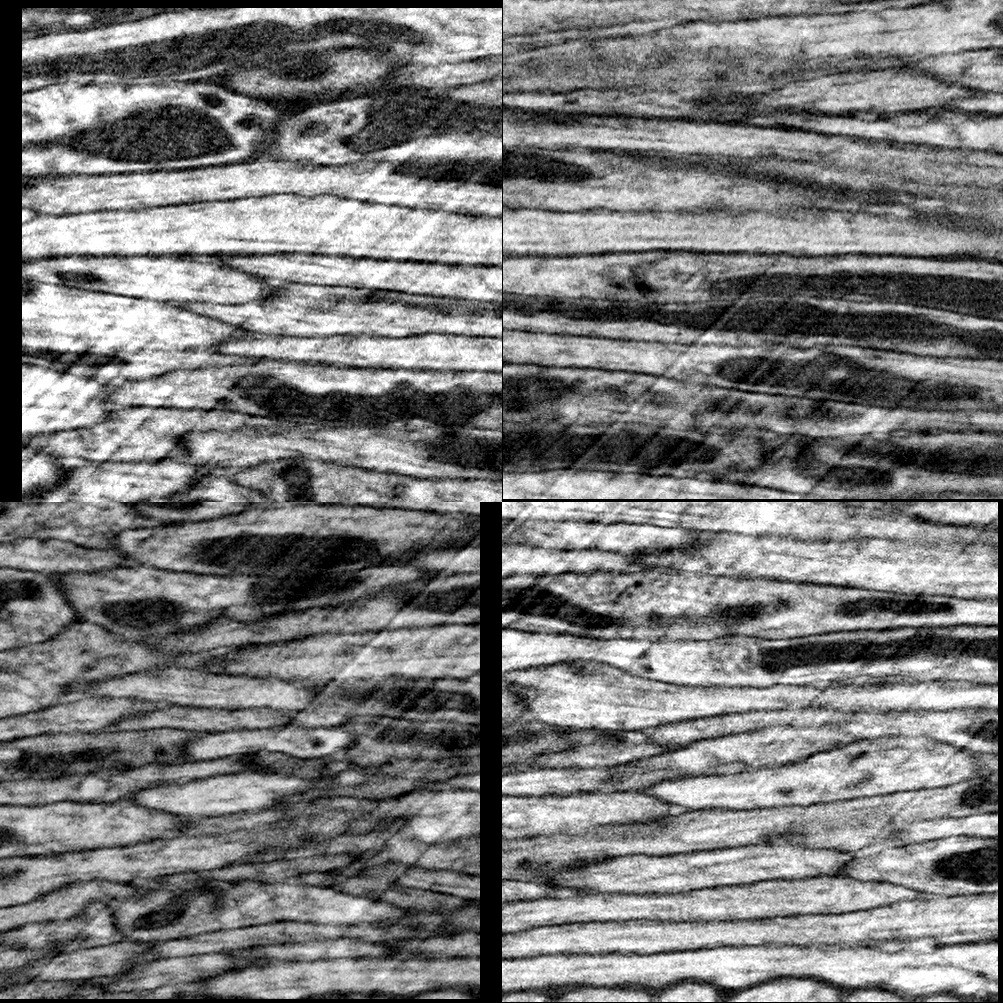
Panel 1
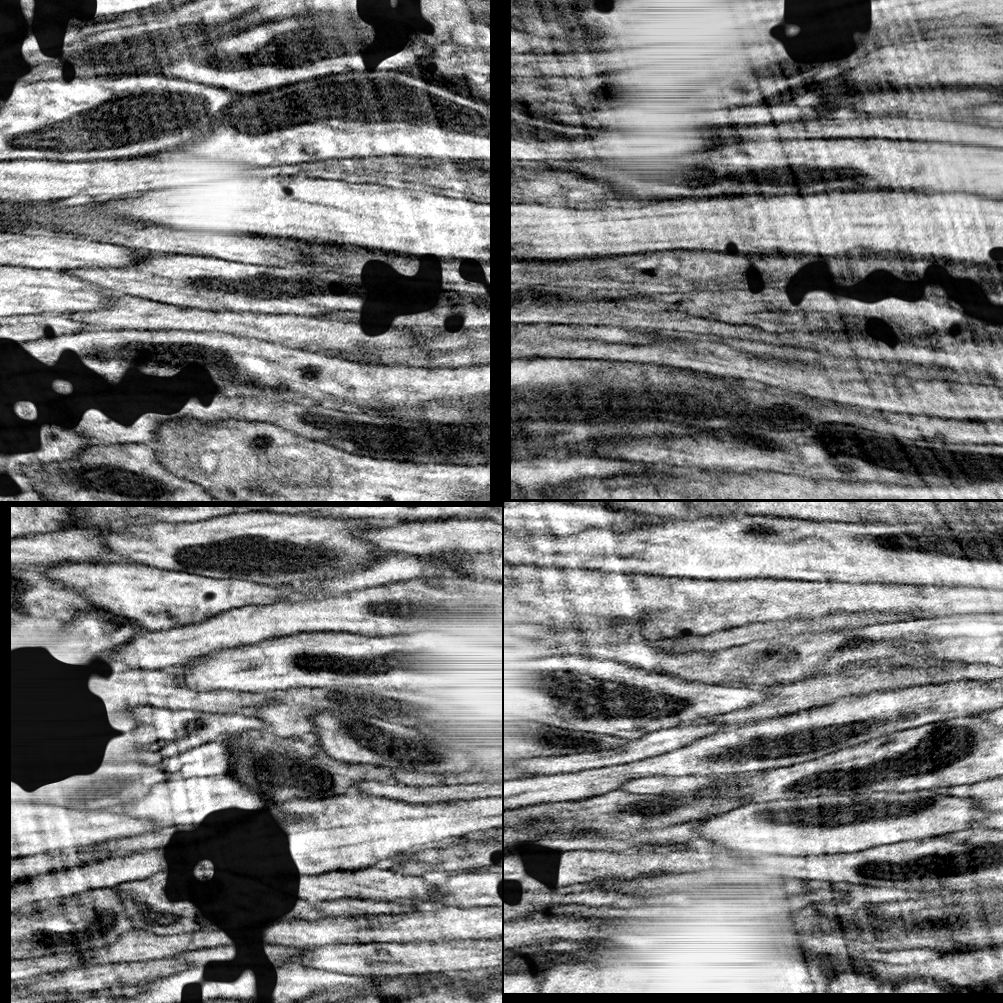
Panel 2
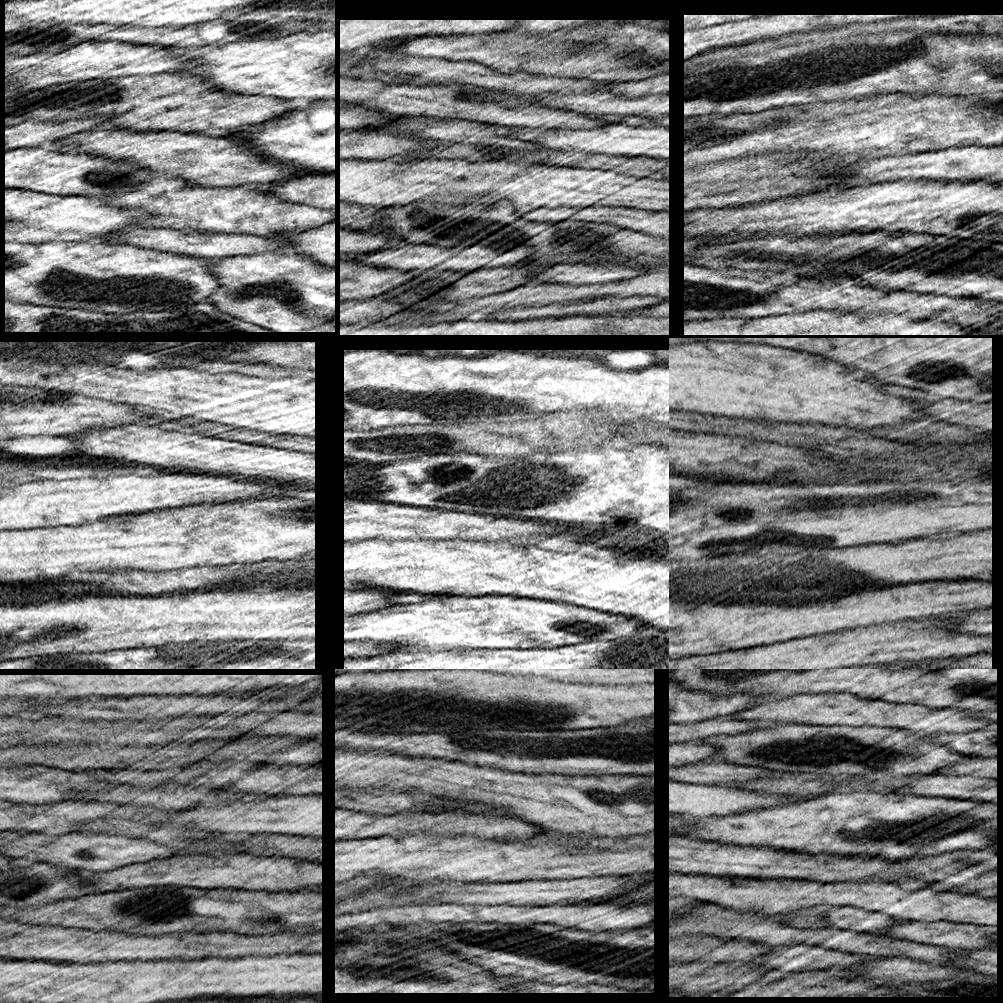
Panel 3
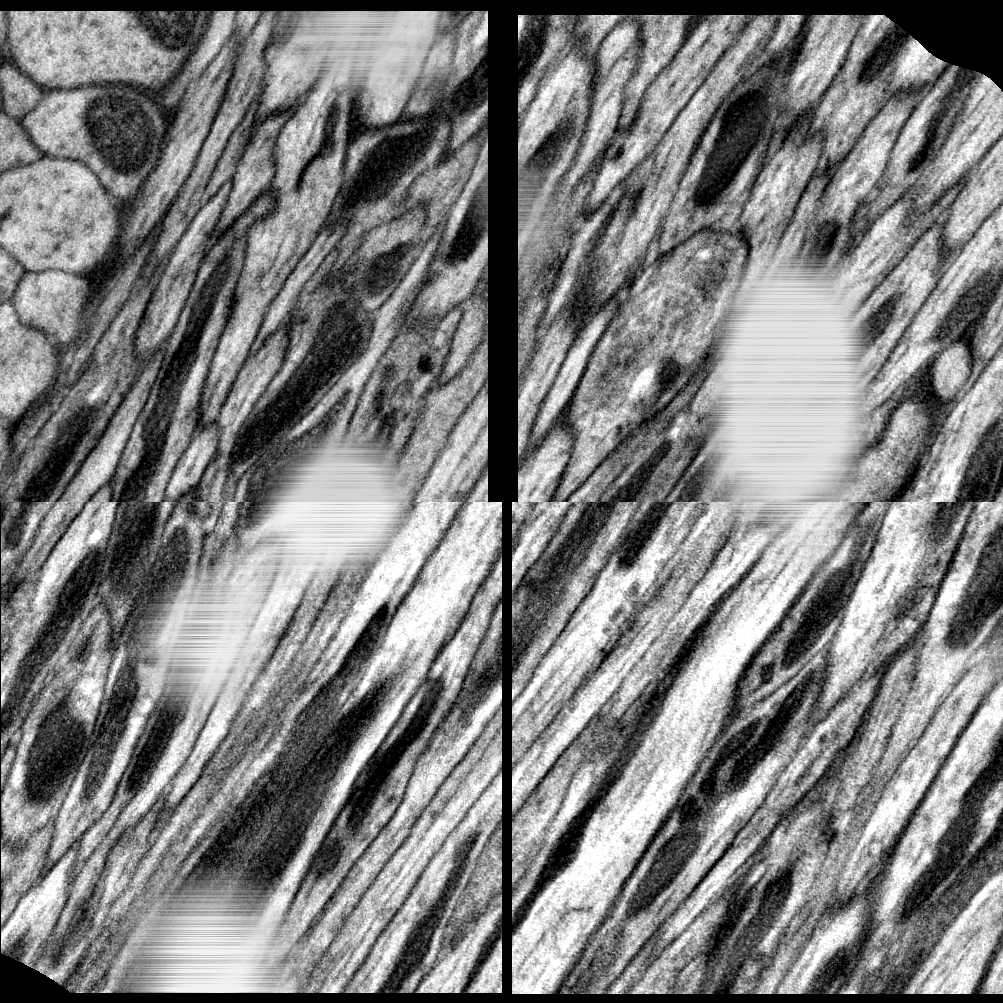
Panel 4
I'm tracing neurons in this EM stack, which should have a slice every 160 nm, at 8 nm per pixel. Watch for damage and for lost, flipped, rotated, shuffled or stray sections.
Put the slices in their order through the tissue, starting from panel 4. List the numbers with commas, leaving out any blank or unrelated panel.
4, 2, 1, 3

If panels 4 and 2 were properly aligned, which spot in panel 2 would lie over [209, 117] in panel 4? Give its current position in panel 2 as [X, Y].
[281, 944]

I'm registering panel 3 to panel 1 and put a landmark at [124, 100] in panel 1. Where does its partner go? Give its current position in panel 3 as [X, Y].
[585, 440]

